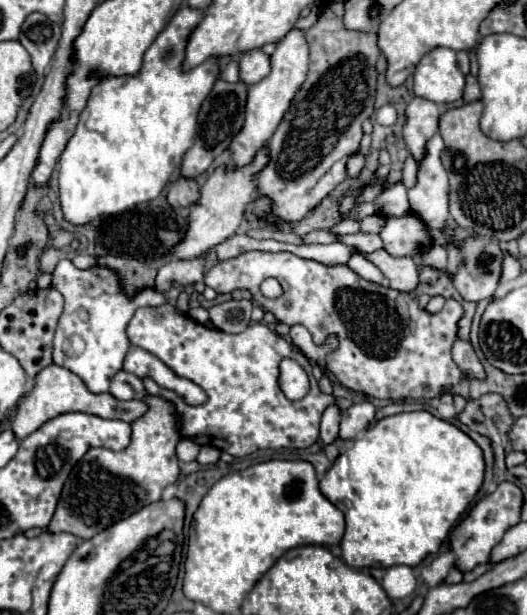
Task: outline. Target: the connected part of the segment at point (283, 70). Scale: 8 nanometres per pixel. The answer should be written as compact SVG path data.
M291 30L281 42L277 42L277 50L271 56L271 74L265 76L261 82L249 86L249 96L247 96L247 106L245 106L245 124L241 132L233 138L233 144L229 146L231 168L243 168L251 164L255 154L267 146L283 114L287 112L295 92L305 82L307 62L309 62L309 48L301 30Z

